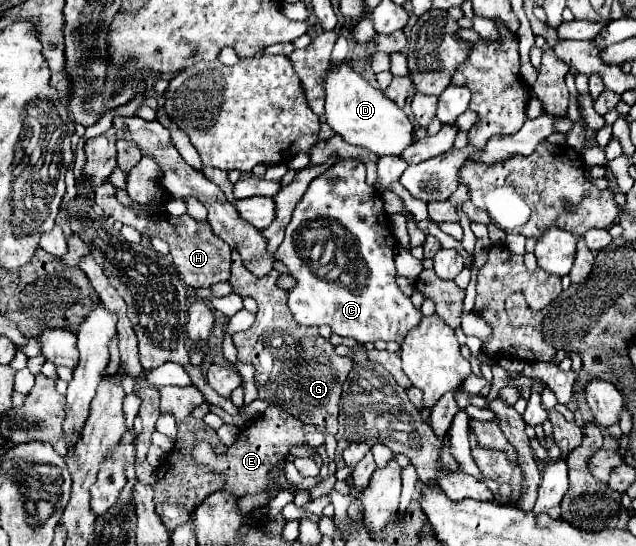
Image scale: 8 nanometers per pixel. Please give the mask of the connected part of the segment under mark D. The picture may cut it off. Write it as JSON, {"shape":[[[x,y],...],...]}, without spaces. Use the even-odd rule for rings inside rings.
{"shape":[[[347,59],[339,65],[331,63],[323,89],[325,119],[347,143],[361,145],[375,155],[401,155],[401,151],[413,143],[413,125],[407,115],[379,89],[371,87],[359,73],[355,73]]]}

